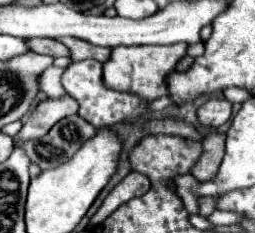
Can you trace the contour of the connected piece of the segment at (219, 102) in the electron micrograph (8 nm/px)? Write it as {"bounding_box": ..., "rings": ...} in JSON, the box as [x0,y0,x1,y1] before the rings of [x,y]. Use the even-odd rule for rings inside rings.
{"bounding_box":[198,97,232,129],"rings":[[[212,97],[208,99],[200,109],[198,109],[198,119],[204,127],[218,129],[224,125],[232,115],[232,103],[226,101],[224,97]]]}

